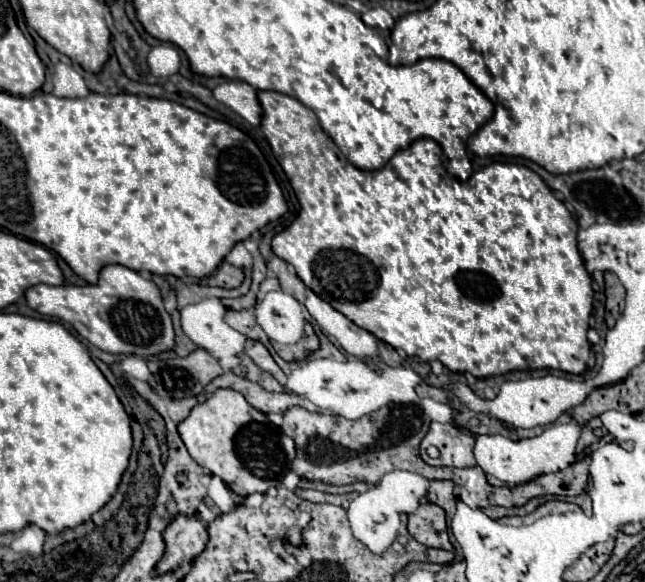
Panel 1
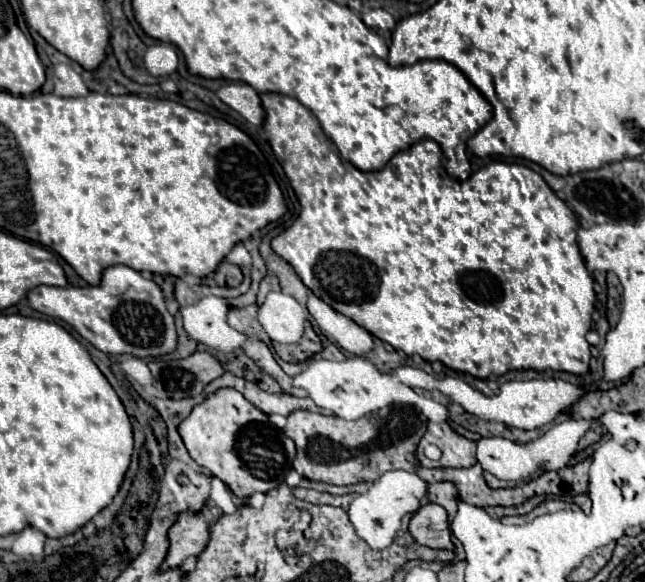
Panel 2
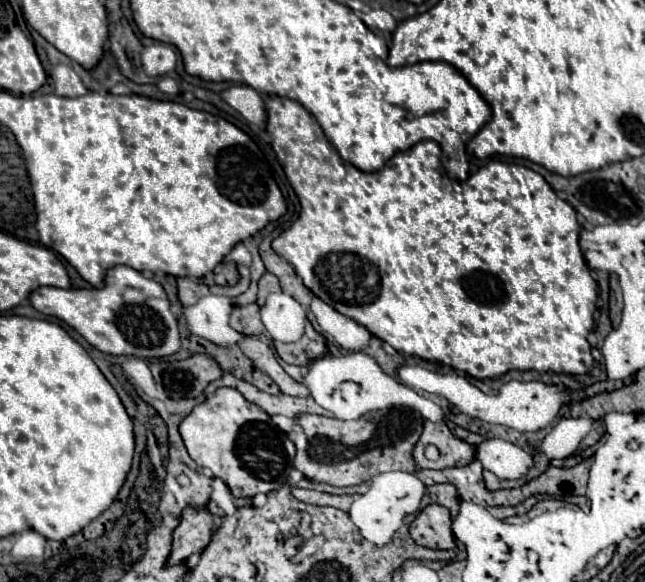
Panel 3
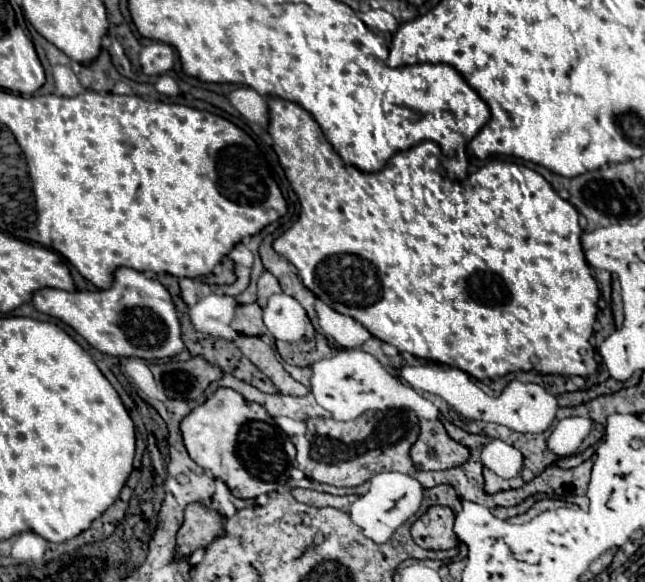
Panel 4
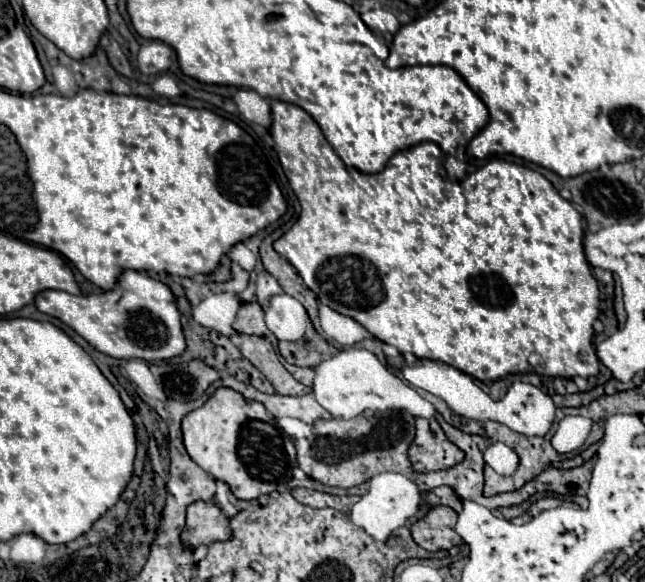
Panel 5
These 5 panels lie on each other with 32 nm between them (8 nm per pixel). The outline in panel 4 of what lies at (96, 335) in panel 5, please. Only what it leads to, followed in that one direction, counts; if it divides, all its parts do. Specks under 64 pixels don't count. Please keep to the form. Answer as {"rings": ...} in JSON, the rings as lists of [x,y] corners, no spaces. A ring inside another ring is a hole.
{"rings":[[[118,268],[114,284],[98,292],[66,292],[56,288],[42,288],[32,298],[36,310],[62,320],[72,326],[90,346],[118,358],[160,360],[176,356],[184,350],[180,320],[170,292],[152,278],[132,270]]]}

